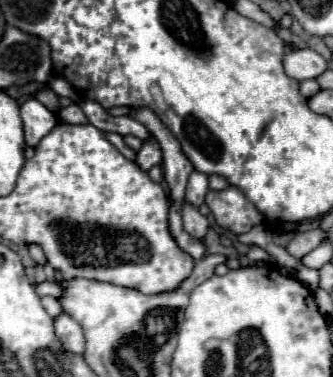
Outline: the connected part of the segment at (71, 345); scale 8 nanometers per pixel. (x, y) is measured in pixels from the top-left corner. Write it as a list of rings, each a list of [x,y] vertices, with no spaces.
[[[66,313],[58,315],[54,319],[54,331],[56,331],[56,337],[62,341],[66,351],[78,353],[78,355],[84,353],[84,333],[82,333],[82,327],[74,319],[70,319],[70,315],[66,315]]]

